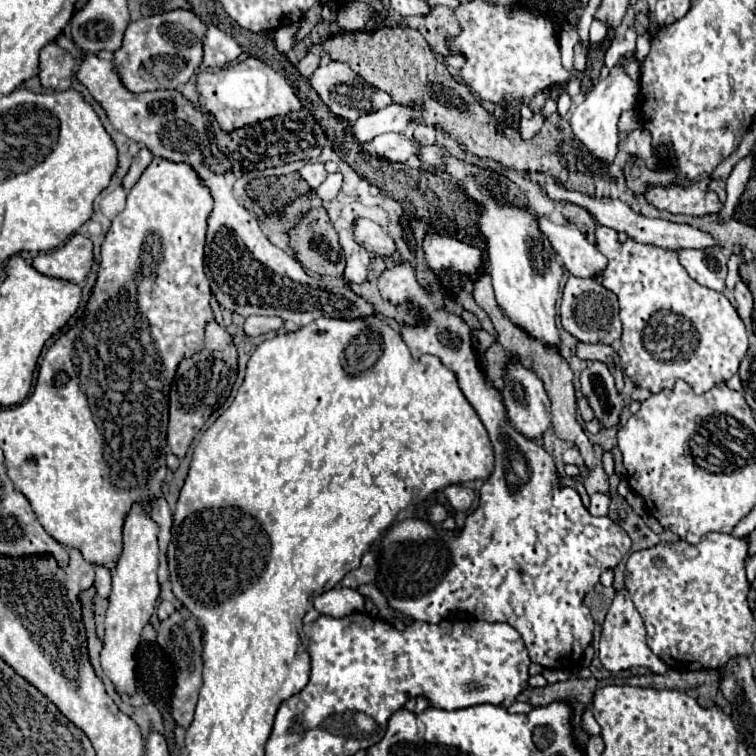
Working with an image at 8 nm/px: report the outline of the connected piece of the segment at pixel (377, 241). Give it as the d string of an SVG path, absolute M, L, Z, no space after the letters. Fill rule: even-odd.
M358 219L358 223L354 225L354 233L356 233L356 241L370 253L380 255L380 257L390 257L394 259L398 253L398 247L394 243L394 239L374 221L368 219Z

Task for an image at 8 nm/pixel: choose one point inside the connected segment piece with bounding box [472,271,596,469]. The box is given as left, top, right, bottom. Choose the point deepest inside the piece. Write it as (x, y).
(546, 361)

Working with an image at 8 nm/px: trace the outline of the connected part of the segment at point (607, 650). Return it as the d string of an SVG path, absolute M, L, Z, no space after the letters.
M624 587L622 591L616 593L606 621L602 625L602 637L600 637L600 661L608 671L626 671L630 667L646 667L654 673L666 673L668 667L650 651L650 647L646 645L646 629L642 623L640 613L634 609L632 599L628 589Z

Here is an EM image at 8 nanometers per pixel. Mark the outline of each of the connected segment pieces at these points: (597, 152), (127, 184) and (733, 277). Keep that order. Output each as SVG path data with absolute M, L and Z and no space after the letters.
M612 67L610 75L604 81L598 81L594 85L594 89L586 95L584 103L580 103L574 113L572 113L572 131L574 135L584 143L584 147L588 149L588 153L594 159L600 159L604 163L612 163L616 153L618 153L618 117L622 111L632 109L636 101L636 83L620 69L620 67Z
M142 147L140 153L138 153L138 155L134 157L134 161L132 161L128 175L124 177L124 189L132 189L132 187L136 185L136 181L140 179L140 175L144 173L144 169L150 165L150 161L152 161L152 153L150 153L150 149Z
M732 254L728 261L728 274L725 279L725 286L728 290L731 290L735 284L741 280L739 275L739 267L744 262L742 255Z

